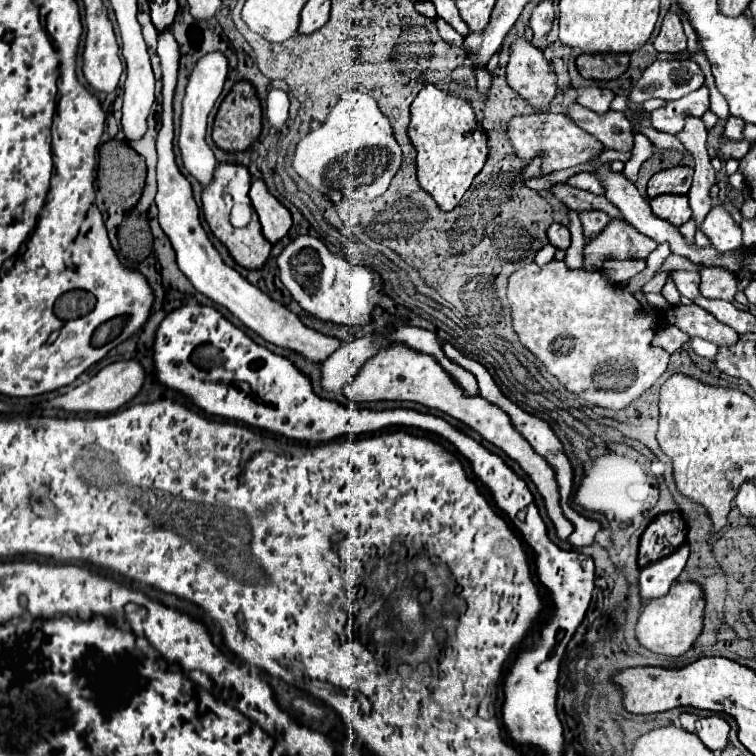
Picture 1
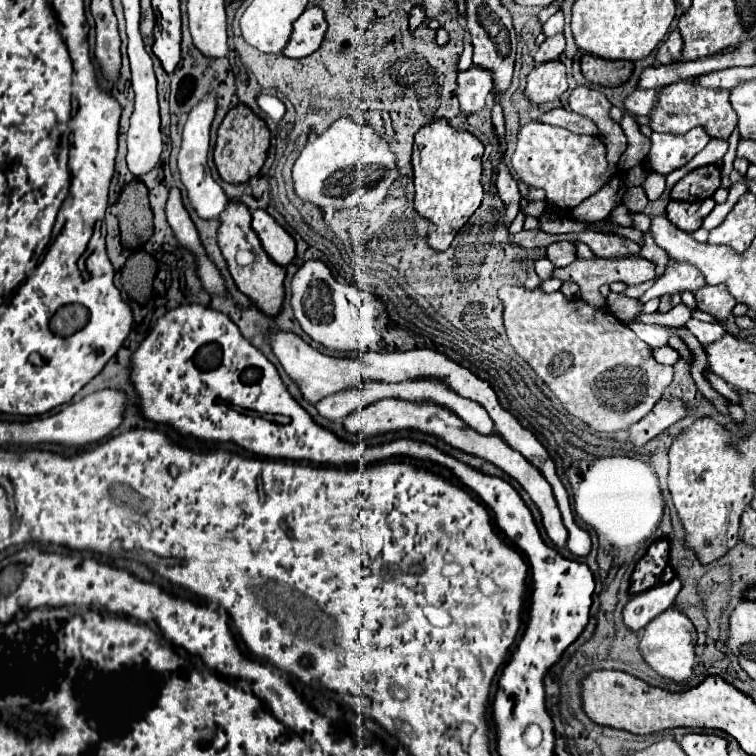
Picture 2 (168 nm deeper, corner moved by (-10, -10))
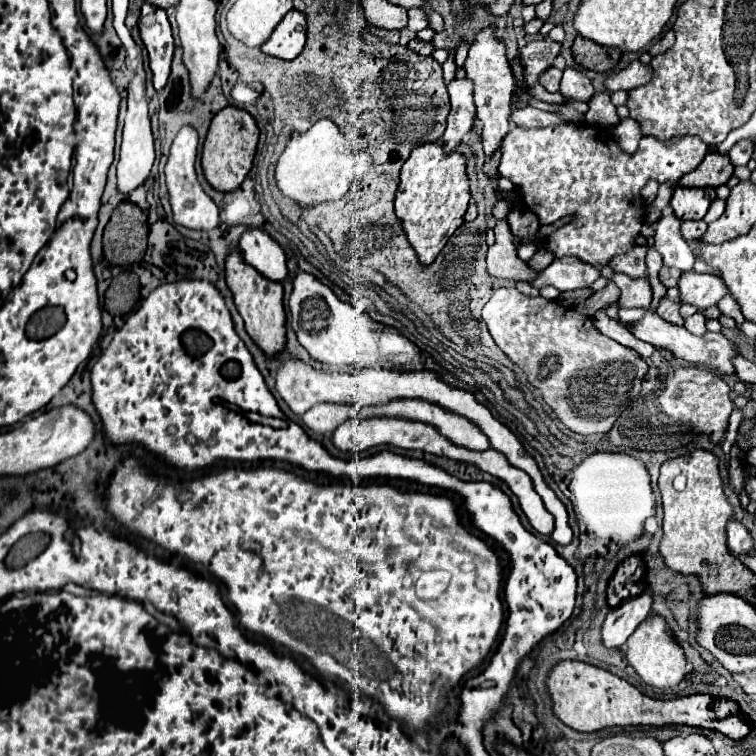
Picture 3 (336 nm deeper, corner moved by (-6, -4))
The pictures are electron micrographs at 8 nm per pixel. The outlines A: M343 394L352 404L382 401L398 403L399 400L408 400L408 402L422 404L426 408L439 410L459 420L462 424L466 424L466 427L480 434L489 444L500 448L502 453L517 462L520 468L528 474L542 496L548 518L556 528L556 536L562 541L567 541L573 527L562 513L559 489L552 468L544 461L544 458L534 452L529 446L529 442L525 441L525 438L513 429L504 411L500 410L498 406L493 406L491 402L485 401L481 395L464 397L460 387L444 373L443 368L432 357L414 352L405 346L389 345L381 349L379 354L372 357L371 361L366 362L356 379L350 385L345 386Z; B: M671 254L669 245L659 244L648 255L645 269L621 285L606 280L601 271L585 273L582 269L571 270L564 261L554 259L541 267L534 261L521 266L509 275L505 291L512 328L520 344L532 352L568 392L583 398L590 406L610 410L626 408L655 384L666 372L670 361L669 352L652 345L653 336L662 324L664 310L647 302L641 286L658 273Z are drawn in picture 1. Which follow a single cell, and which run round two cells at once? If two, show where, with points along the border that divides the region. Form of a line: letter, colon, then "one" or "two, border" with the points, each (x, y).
A: one
B: one

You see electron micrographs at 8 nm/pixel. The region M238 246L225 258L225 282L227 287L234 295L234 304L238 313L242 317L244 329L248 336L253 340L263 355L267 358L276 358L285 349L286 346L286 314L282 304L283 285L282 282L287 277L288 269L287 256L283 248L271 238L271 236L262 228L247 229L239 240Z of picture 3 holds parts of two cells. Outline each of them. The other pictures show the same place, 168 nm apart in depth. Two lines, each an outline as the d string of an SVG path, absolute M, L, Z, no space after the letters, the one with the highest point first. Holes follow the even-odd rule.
M262 228L247 229L236 249L245 264L272 282L283 282L287 277L287 256L283 248Z
M236 248L225 259L225 282L234 295L234 304L242 317L246 333L265 357L276 358L285 349L287 342L282 283L269 281L245 264Z

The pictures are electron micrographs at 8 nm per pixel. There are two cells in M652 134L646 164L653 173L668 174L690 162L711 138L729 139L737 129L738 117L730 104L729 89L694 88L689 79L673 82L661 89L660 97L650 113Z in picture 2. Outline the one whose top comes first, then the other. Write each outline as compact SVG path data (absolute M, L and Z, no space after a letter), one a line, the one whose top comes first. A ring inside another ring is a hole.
M689 79L673 82L661 89L660 97L650 113L652 131L685 134L695 127L703 127L711 138L729 139L732 131L737 129L738 117L730 104L729 89L694 88Z
M703 127L691 128L681 135L652 131L650 153L647 153L646 164L653 173L668 174L690 162L710 142Z

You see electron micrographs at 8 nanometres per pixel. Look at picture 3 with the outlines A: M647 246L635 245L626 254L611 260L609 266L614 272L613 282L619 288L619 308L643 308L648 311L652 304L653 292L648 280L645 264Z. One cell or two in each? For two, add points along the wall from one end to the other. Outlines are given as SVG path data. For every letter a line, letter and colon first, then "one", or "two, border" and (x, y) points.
A: two, border (614, 273), (625, 273), (632, 278), (645, 277), (647, 279)

